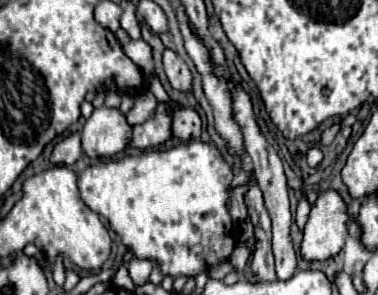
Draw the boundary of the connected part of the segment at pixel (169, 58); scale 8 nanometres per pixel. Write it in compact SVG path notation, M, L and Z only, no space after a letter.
M166 49L164 57L162 57L162 63L164 63L166 77L168 77L168 81L174 89L192 91L192 73L190 73L188 65L174 51Z

